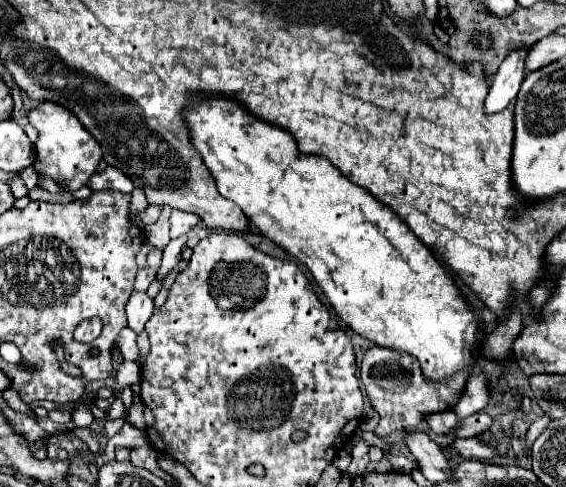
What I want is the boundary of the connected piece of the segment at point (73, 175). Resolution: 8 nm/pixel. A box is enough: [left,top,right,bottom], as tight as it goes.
[28,102,102,192]

